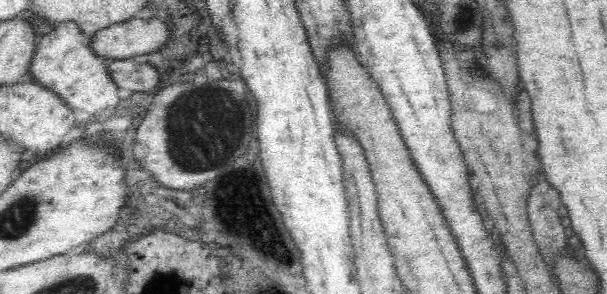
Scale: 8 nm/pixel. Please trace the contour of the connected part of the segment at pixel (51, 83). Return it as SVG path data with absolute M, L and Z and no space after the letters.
M59 24L36 42L35 54L31 56L31 63L21 80L36 82L38 86L53 91L71 111L88 112L96 120L99 112L116 107L120 98L117 86L107 73L106 62L109 60L93 55L89 46L90 36L81 34L76 24Z

